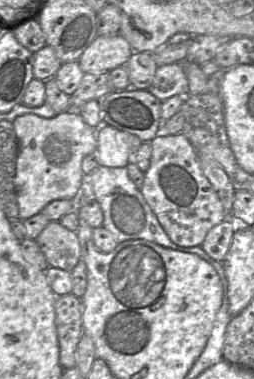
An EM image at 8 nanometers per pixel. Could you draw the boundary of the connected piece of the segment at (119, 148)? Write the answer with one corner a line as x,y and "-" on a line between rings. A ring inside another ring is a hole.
101,125
96,132
99,165
126,168
132,135
110,125

